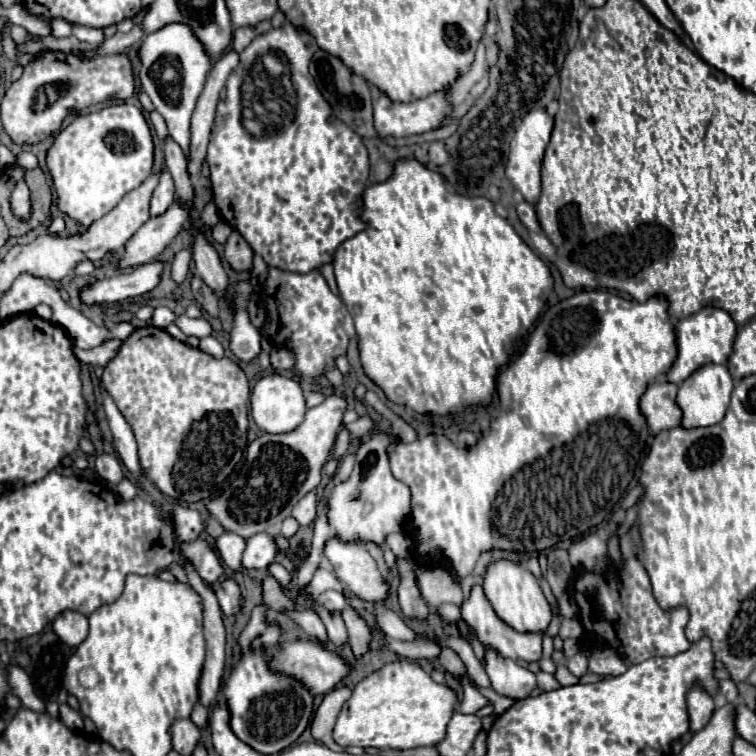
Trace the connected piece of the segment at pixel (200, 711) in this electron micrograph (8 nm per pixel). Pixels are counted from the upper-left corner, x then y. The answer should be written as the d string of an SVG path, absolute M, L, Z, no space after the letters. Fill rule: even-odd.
M198 702L198 708L194 708L194 712L192 712L190 720L192 720L194 724L198 724L198 728L204 728L204 726L206 726L206 722L208 722L208 708L206 708L206 706L202 706L202 704Z

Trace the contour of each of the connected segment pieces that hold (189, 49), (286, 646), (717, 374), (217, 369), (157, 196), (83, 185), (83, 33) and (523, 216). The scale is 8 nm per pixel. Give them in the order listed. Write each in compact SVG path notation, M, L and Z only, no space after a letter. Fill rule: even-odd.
M168 24L166 28L148 34L142 48L138 50L138 56L142 62L138 76L144 92L152 98L156 110L164 116L170 138L182 148L184 156L190 158L190 120L210 70L210 58L206 52L202 52L202 44L194 40L194 34L190 28L186 28L186 24Z
M316 640L282 642L276 658L272 660L272 668L286 672L290 676L298 676L298 680L302 680L302 684L306 684L306 688L310 688L310 692L314 692L314 696L328 694L332 688L336 688L338 682L342 682L350 674L350 666L340 656L340 652L326 648L324 644L320 644Z
M708 364L706 368L700 368L698 372L694 372L694 376L684 380L678 388L676 404L682 410L680 426L686 430L694 430L694 428L718 424L726 414L726 408L730 404L730 394L732 394L732 378L726 366Z
M144 326L136 328L122 342L116 356L106 364L102 382L134 430L142 470L170 500L200 502L212 498L222 482L226 482L244 460L248 446L250 388L246 374L234 360L218 360L172 338L162 328Z
M162 170L160 184L154 190L152 202L150 202L150 216L162 216L174 202L174 182L170 180L170 174Z
M130 102L78 116L54 138L48 150L48 168L54 178L58 208L82 226L110 212L124 194L142 184L152 174L152 164L154 142L148 122L142 110Z
M74 26L74 36L78 34L78 28L80 28L80 40L84 42L102 42L102 30L98 28L88 28L88 26Z
M522 200L522 202L516 206L516 210L518 210L518 218L522 220L522 224L524 224L528 230L532 230L532 232L540 232L540 224L538 224L534 206L532 206L530 202Z

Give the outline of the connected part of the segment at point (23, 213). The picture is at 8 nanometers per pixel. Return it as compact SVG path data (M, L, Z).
M16 182L12 196L10 196L10 206L12 214L20 220L28 220L32 214L32 194L26 182Z

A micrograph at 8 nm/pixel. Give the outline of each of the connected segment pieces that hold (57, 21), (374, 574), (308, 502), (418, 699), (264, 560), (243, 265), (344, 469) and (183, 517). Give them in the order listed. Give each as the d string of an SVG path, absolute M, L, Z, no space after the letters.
M54 18L52 20L52 36L56 38L62 38L62 36L70 36L70 30L72 30L72 24L62 20L62 18Z
M336 536L326 540L324 556L334 568L336 578L362 600L384 600L388 584L384 582L374 558L358 542L342 542Z
M316 492L306 494L292 510L292 518L300 524L300 526L308 526L314 522L316 518L316 508L318 508L318 500L316 500Z
M398 660L366 676L342 706L334 724L332 738L342 748L380 748L406 750L418 746L436 746L446 736L446 724L454 712L456 694L436 684L416 662Z
M268 532L254 534L246 540L246 550L242 554L242 568L244 570L264 570L268 564L272 564L276 556L276 544L272 542L272 536Z
M232 230L232 234L226 240L226 252L224 258L230 262L230 266L234 270L248 270L252 268L252 248L250 244L244 240L244 236L236 230Z
M346 454L342 460L340 460L340 466L336 470L336 476L334 476L334 482L340 484L340 482L346 482L350 472L352 472L352 464L354 464L354 454Z
M176 506L174 512L176 512L174 514L174 532L176 532L178 540L194 540L196 536L200 536L206 530L208 516L200 514L198 510Z

